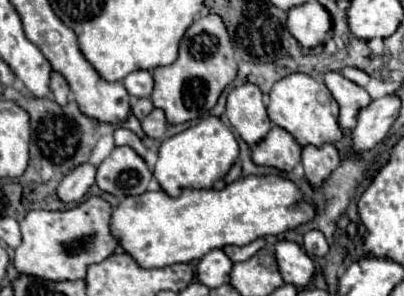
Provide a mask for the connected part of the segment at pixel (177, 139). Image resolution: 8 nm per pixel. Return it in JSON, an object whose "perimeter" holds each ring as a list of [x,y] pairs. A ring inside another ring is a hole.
{"perimeter":[[[207,116],[195,126],[175,134],[159,146],[159,160],[153,168],[155,178],[169,196],[179,196],[185,188],[211,188],[213,182],[221,180],[239,156],[239,144],[231,128],[217,116]]]}

